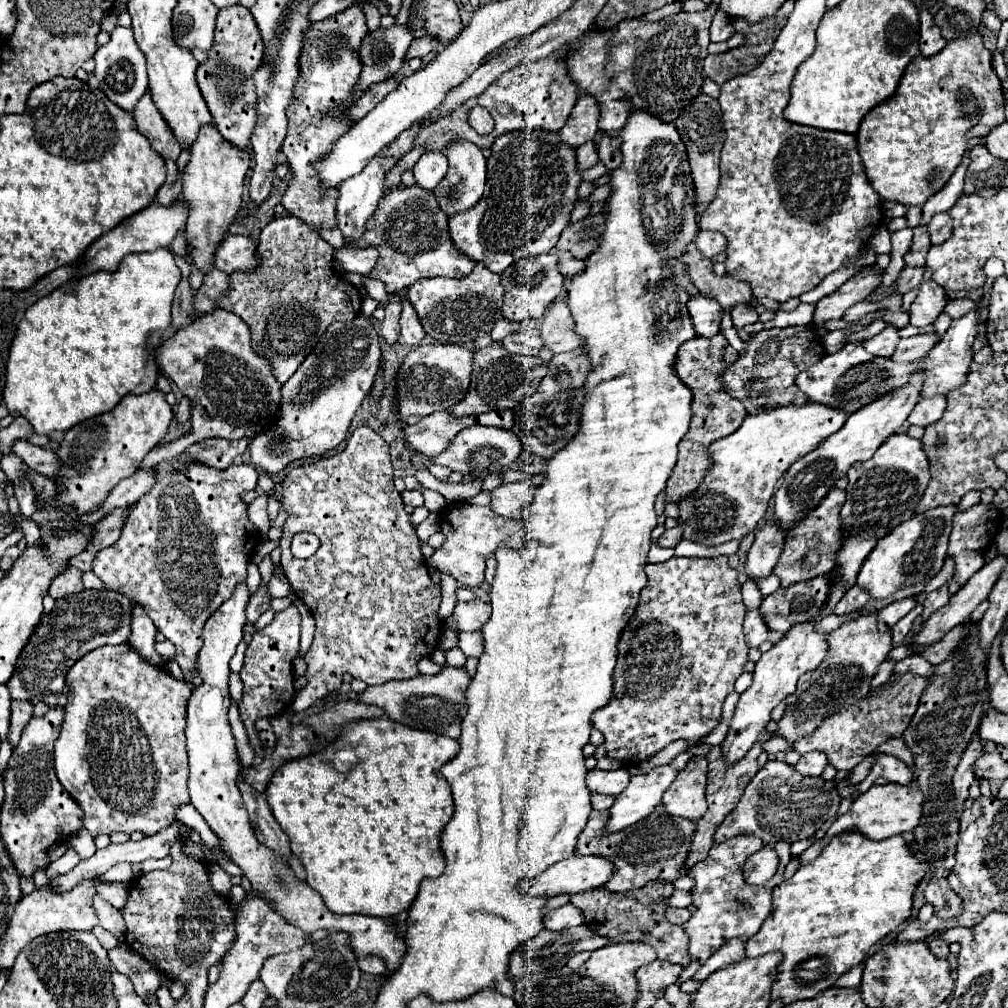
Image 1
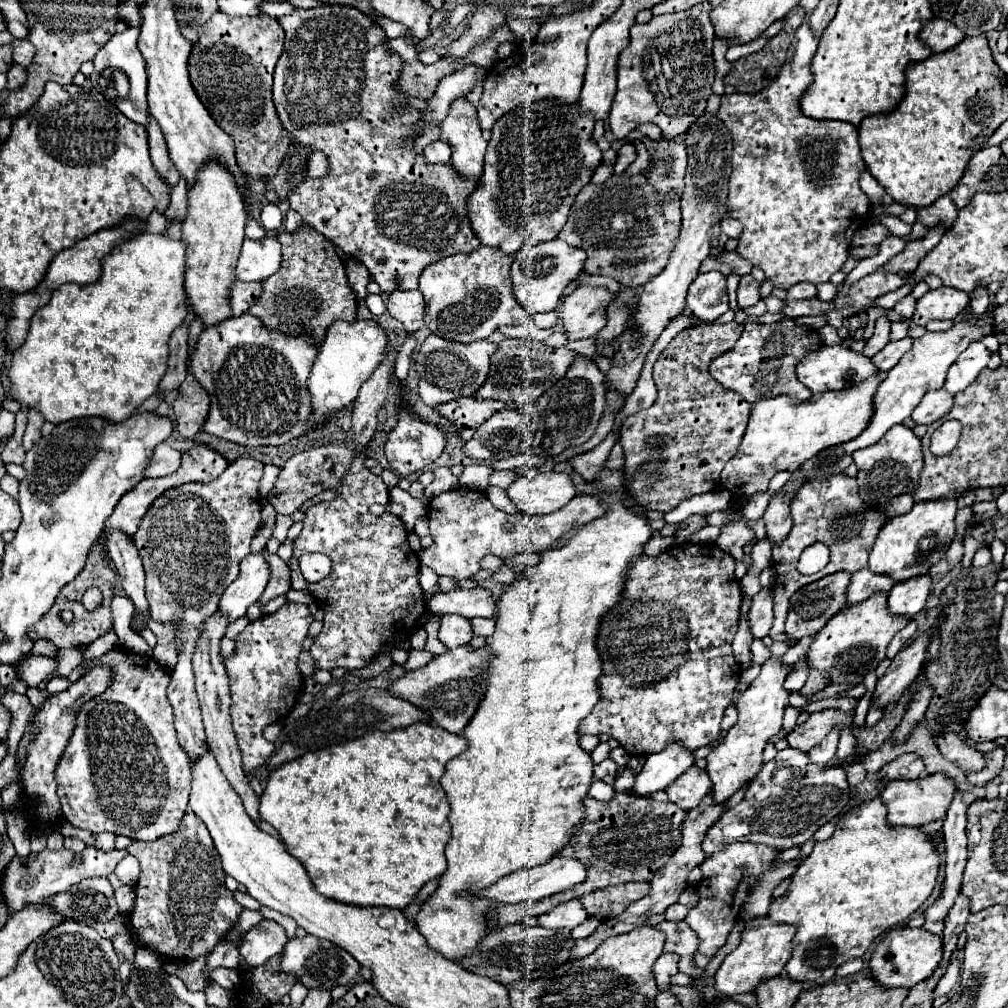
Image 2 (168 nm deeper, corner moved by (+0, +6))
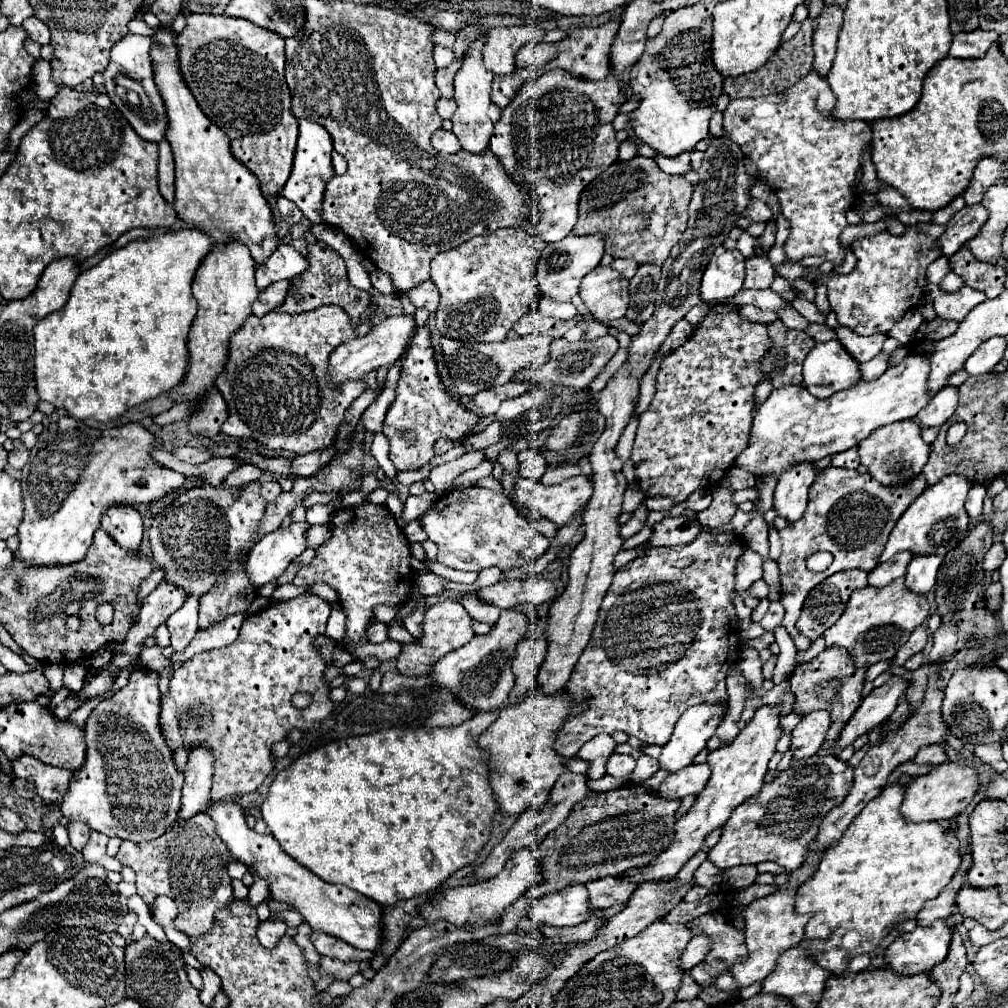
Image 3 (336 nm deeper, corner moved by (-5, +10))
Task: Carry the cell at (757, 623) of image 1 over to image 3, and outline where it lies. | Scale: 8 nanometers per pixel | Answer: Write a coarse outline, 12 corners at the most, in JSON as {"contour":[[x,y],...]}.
{"contour":[[780,601],[770,603],[760,625],[772,631],[782,623],[784,607]]}

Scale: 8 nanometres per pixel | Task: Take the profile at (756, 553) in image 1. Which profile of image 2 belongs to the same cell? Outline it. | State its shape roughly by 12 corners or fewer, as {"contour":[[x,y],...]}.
{"contour":[[775,493],[765,515],[767,539],[781,545],[791,531],[789,501]]}

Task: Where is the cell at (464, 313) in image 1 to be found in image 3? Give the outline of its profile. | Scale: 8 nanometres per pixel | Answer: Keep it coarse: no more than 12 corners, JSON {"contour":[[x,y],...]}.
{"contour":[[498,229],[432,259],[436,327],[504,341],[546,241]]}

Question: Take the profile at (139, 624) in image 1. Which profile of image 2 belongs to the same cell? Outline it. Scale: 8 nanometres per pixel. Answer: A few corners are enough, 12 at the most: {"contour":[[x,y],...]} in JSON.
{"contour":[[107,533],[107,553],[125,595],[133,621],[145,621],[145,573],[131,537]]}

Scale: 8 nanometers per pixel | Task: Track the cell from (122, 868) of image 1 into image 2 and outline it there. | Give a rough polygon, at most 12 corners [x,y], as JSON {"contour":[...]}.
{"contour":[[89,877],[53,897],[85,925],[119,913],[107,877]]}

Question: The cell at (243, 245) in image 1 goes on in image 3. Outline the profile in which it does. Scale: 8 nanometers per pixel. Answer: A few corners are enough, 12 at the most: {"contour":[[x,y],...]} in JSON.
{"contour":[[280,245],[266,265],[256,267],[264,291],[276,281],[298,277],[308,259],[292,245]]}

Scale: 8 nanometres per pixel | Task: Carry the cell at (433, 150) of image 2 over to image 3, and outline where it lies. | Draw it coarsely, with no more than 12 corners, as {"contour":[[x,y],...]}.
{"contour":[[438,129],[432,147],[442,153],[458,153],[460,143],[452,131]]}

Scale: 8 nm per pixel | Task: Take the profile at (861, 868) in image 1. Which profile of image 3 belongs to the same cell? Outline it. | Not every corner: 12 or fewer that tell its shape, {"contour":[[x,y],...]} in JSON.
{"contour":[[886,787],[798,889],[806,947],[842,975],[916,917],[960,841]]}

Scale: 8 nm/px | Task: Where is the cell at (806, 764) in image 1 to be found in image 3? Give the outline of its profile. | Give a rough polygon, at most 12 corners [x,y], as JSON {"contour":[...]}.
{"contour":[[844,649],[796,665],[792,713],[826,709],[824,747],[860,707],[866,667]]}

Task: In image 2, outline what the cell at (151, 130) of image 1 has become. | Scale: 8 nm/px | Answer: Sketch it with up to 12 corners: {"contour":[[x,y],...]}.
{"contour":[[149,117],[149,151],[157,173],[169,183],[179,181],[171,165],[165,137]]}

